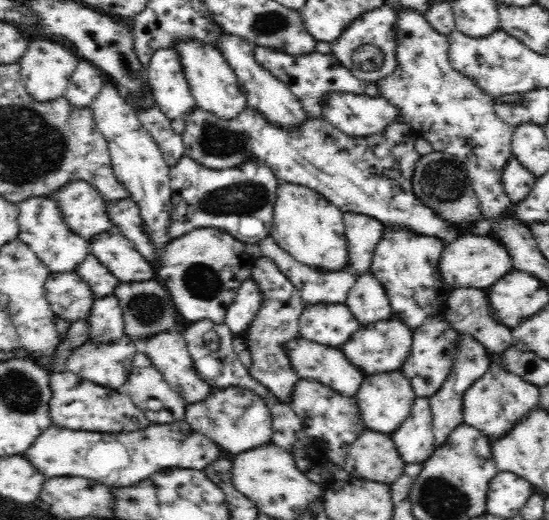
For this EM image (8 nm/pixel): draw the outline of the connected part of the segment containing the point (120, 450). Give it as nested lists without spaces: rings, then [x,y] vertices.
[[[186,421],[170,424],[150,423],[144,430],[124,434],[98,434],[84,430],[64,430],[50,426],[34,446],[25,450],[24,458],[44,476],[82,476],[108,486],[132,486],[146,480],[162,468],[196,468],[202,470],[222,456],[218,444],[192,430]]]

